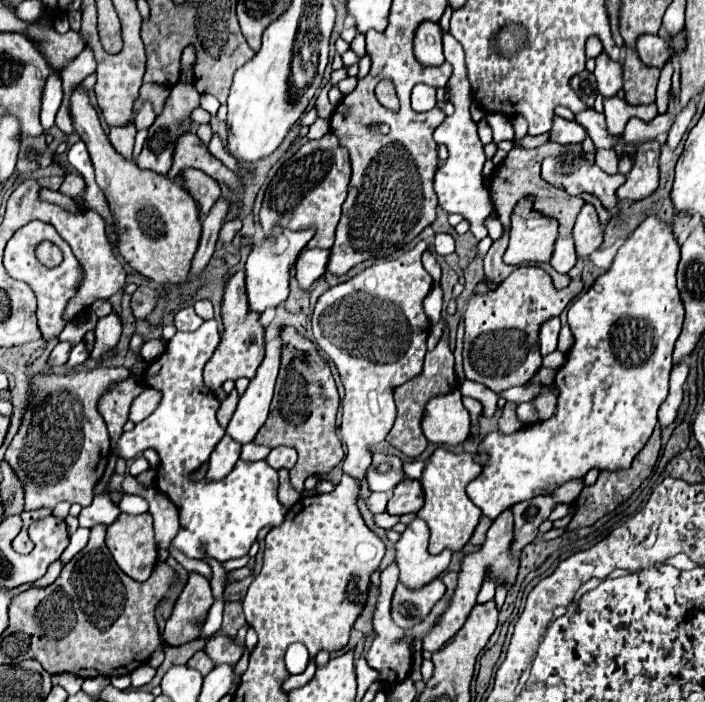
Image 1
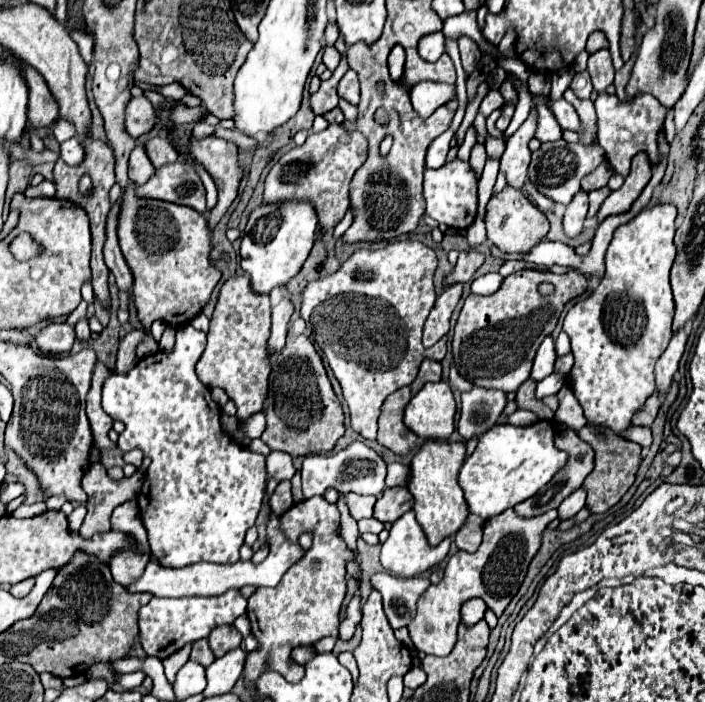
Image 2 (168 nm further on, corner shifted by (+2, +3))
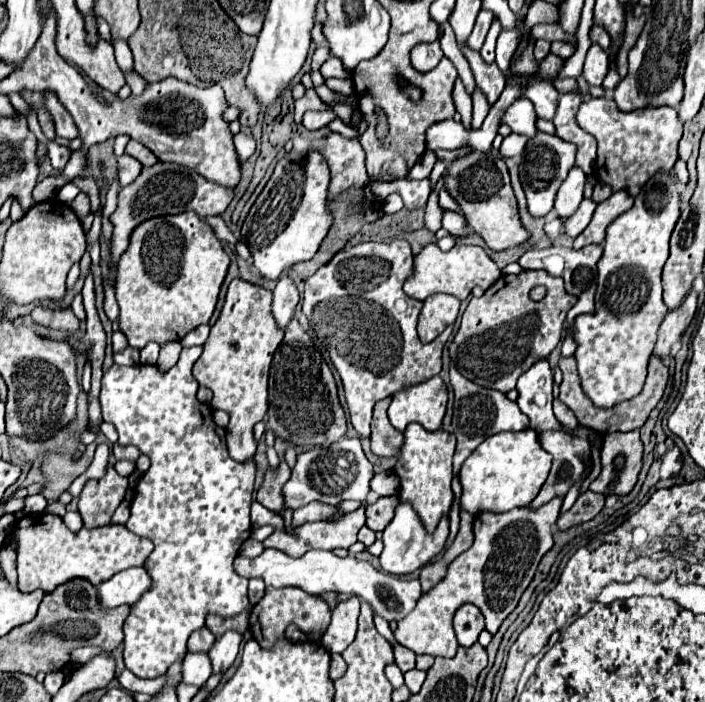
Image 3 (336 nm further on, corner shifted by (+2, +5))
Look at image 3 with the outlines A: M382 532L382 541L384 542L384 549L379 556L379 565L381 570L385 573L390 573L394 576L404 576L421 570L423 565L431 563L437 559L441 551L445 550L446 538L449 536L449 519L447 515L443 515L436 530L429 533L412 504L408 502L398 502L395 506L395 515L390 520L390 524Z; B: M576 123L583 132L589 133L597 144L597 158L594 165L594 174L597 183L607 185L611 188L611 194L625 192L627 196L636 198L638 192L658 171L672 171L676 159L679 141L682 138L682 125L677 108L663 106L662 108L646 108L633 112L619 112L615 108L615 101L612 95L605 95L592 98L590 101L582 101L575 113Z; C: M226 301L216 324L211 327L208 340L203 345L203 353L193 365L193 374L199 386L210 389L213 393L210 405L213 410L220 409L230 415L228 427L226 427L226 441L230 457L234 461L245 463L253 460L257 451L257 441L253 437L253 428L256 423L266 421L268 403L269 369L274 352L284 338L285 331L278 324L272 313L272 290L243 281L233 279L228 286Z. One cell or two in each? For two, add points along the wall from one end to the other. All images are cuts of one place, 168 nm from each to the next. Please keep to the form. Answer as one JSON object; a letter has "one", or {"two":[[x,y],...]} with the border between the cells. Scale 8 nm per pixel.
{"A":"one","B":"one","C":"one"}

